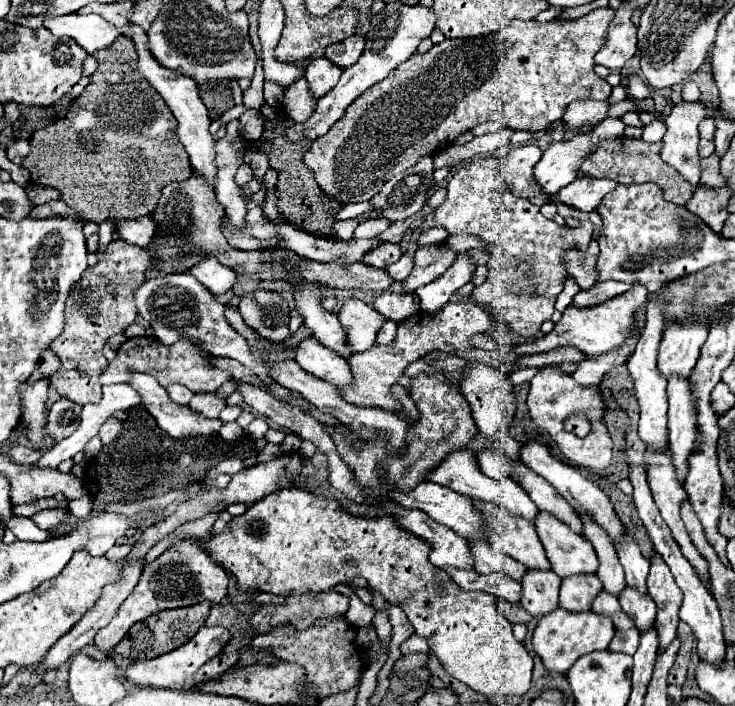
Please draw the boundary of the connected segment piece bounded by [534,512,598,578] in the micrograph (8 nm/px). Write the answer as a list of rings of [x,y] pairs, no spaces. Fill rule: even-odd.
[[[538,512],[534,528],[546,550],[546,558],[558,576],[566,578],[572,574],[596,572],[598,558],[592,544],[582,538],[582,534],[574,534],[566,524],[546,512]]]

